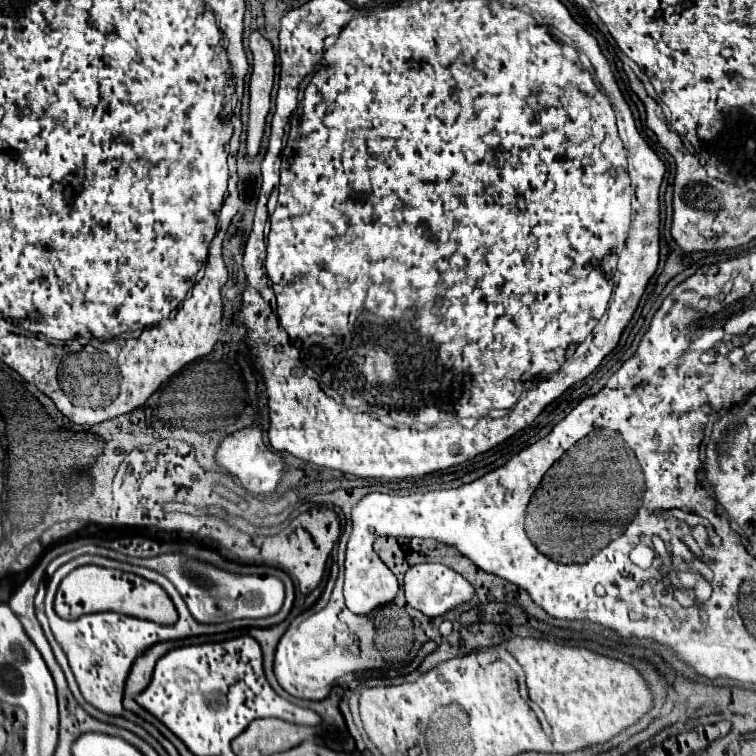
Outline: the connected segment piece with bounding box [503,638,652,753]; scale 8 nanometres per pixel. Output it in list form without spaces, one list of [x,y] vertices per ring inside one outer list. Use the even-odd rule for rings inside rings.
[[[510,638],[503,645],[522,665],[526,673],[526,681],[528,681],[528,695],[544,711],[554,731],[554,741],[560,743],[562,753],[576,751],[592,743],[608,741],[610,737],[614,737],[616,733],[620,733],[622,729],[638,721],[652,707],[648,685],[644,683],[644,679],[632,665],[596,655],[588,649],[556,645],[556,643],[548,643],[542,639],[514,639],[513,641],[513,638]]]

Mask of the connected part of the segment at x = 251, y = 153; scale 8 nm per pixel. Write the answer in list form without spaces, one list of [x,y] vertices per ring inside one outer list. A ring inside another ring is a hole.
[[[252,33],[248,39],[252,51],[252,75],[250,75],[250,107],[246,125],[246,157],[252,161],[262,145],[266,117],[270,111],[270,91],[274,83],[274,51],[268,39],[260,33]]]

